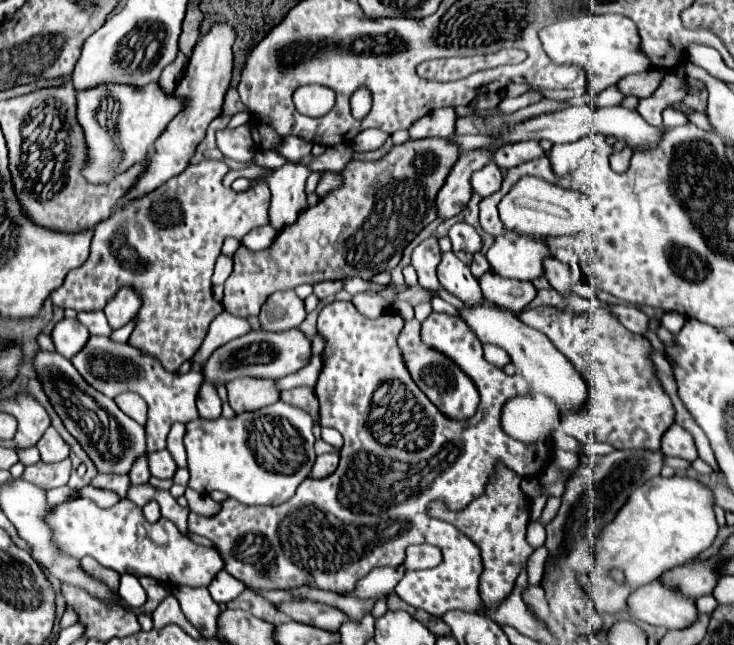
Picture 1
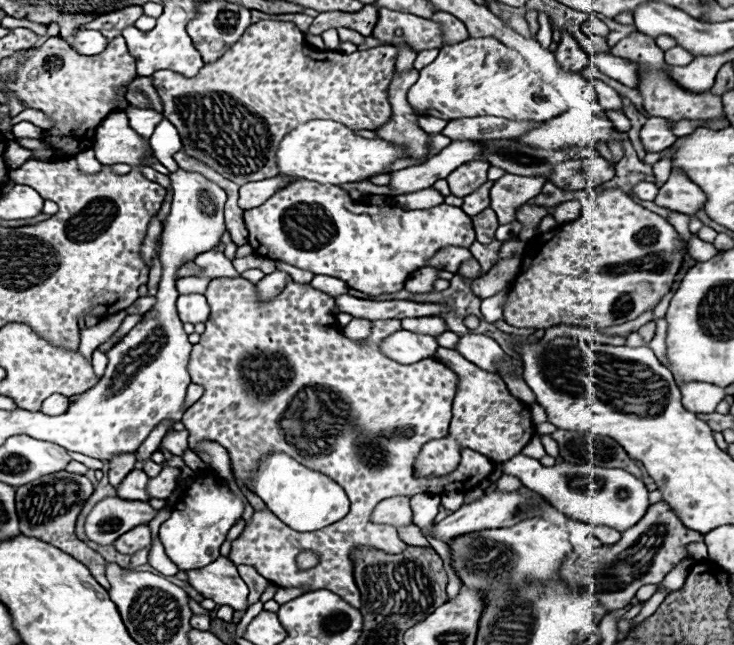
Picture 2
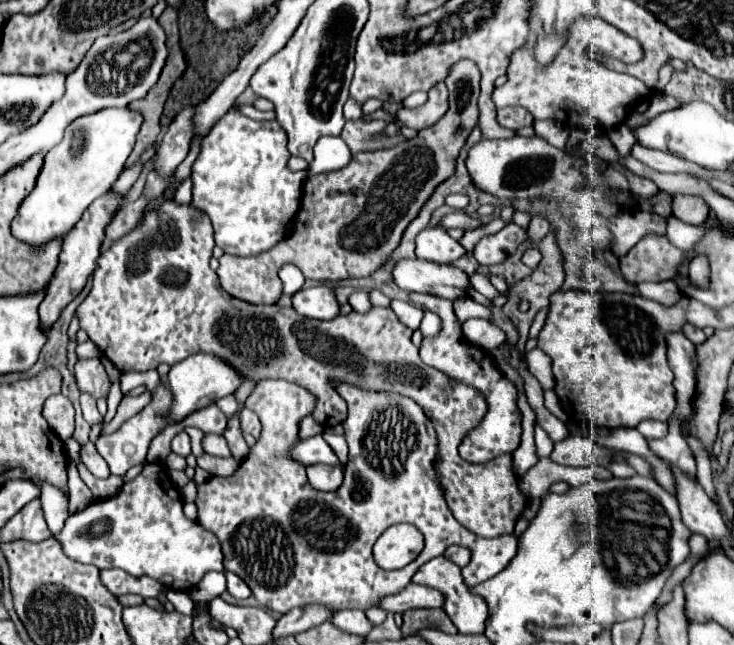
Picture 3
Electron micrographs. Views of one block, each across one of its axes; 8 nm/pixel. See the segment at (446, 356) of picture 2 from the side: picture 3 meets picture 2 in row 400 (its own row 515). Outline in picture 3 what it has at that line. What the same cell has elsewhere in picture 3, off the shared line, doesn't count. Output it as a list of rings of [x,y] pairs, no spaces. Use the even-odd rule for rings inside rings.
[[[172,198],[156,210],[148,210],[136,228],[116,240],[98,258],[98,268],[92,274],[92,290],[76,308],[80,328],[88,332],[98,350],[124,374],[148,372],[160,362],[178,364],[196,352],[214,352],[216,356],[230,360],[230,364],[234,364],[234,368],[240,372],[246,372],[246,380],[282,378],[298,384],[314,394],[316,404],[312,418],[324,428],[342,424],[346,418],[346,402],[330,386],[332,378],[366,390],[404,394],[424,408],[424,414],[438,432],[436,472],[454,518],[482,538],[496,538],[514,532],[514,524],[526,508],[528,496],[524,496],[524,492],[518,488],[518,476],[512,472],[512,454],[502,454],[494,458],[492,464],[470,464],[458,454],[462,438],[476,428],[486,414],[484,394],[480,394],[474,386],[456,382],[440,370],[424,364],[418,356],[418,348],[410,340],[412,330],[404,326],[390,308],[370,308],[364,314],[350,312],[330,322],[320,322],[298,316],[290,306],[250,306],[242,300],[234,300],[220,288],[216,272],[210,270],[214,246],[214,228],[206,212],[196,210],[190,204],[176,204]]]

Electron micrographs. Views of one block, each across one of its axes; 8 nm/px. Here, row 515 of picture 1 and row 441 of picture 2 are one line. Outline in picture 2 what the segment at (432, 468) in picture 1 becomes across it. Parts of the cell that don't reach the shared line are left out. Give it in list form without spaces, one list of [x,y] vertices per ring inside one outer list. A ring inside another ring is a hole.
[[[241,276],[221,277],[210,280],[206,298],[212,312],[206,322],[206,332],[200,336],[200,342],[192,346],[188,362],[192,382],[204,386],[204,394],[182,416],[182,422],[190,432],[190,448],[202,440],[222,444],[230,454],[238,484],[246,484],[248,472],[254,468],[254,460],[258,460],[258,456],[282,450],[294,456],[300,464],[326,472],[346,490],[350,500],[350,511],[342,520],[316,532],[296,532],[282,524],[282,520],[278,520],[270,510],[254,512],[252,522],[244,528],[240,538],[232,542],[230,560],[236,566],[254,566],[258,574],[276,586],[302,586],[310,590],[326,588],[360,608],[350,552],[360,546],[370,546],[386,554],[398,554],[406,548],[394,526],[370,524],[374,504],[390,496],[414,496],[426,492],[434,496],[456,490],[468,492],[494,472],[494,462],[490,462],[488,456],[462,448],[462,460],[454,472],[440,478],[414,478],[412,474],[414,460],[422,446],[430,440],[448,436],[458,378],[448,366],[432,358],[404,366],[382,356],[382,352],[378,352],[378,340],[386,338],[390,332],[401,330],[400,320],[374,320],[372,332],[364,342],[354,342],[342,336],[338,326],[328,326],[328,320],[336,320],[334,298],[314,290],[310,284],[290,282],[274,300],[262,302],[250,281]],[[304,550],[316,550],[320,554],[320,564],[310,570],[300,570],[296,566],[296,556]]]

